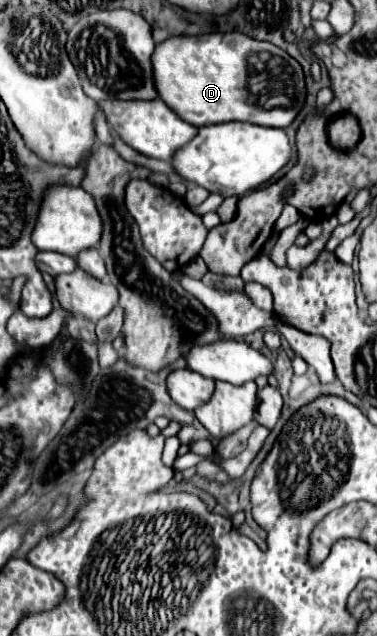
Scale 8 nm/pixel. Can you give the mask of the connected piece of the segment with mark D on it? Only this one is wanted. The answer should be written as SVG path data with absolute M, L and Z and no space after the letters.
M243 33L169 37L157 43L151 61L159 99L195 127L225 121L287 127L305 103L305 75L301 65L277 45L249 39Z

